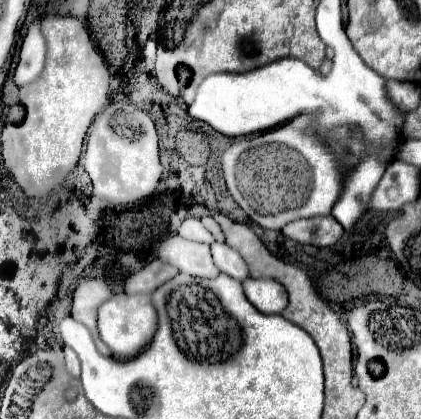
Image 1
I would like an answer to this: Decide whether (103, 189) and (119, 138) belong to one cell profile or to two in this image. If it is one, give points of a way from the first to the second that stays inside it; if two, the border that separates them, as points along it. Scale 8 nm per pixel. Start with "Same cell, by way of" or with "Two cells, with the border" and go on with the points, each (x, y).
Same cell, by way of (109, 165)

